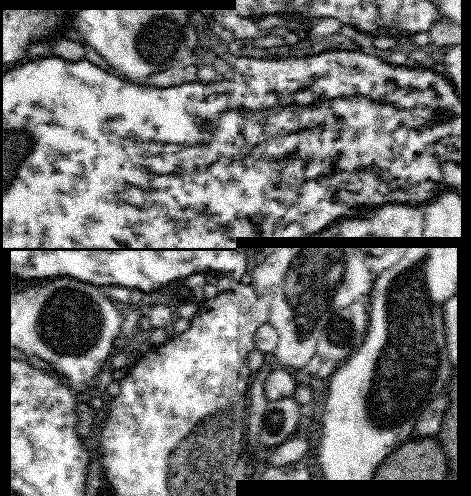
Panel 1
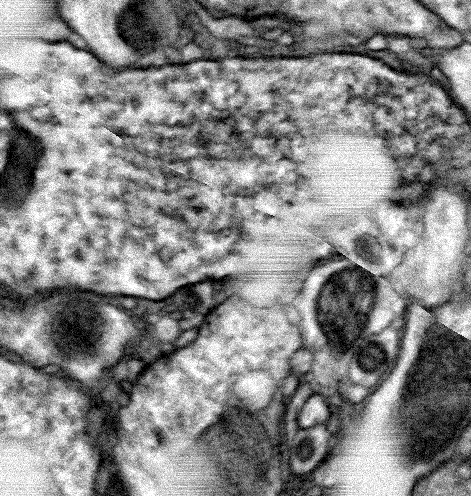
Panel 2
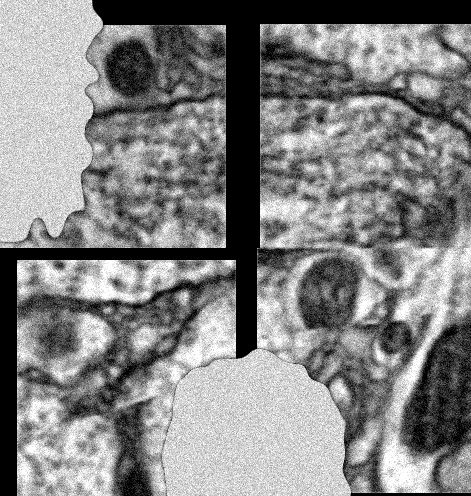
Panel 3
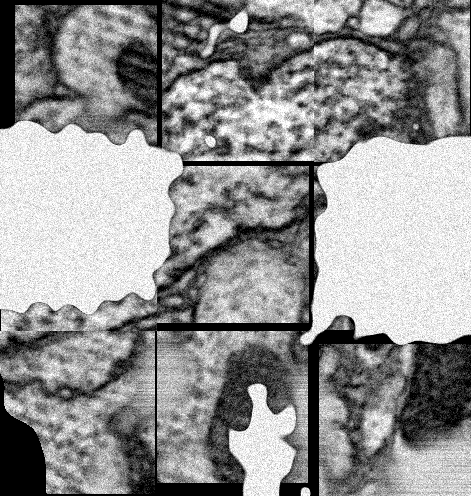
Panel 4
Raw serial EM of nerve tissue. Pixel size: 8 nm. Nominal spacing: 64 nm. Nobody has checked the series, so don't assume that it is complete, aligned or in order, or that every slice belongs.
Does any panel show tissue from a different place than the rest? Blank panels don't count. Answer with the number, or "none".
none

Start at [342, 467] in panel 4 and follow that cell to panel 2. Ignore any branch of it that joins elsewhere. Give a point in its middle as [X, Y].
[310, 446]

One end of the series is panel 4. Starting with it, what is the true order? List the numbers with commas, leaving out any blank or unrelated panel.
4, 3, 2, 1

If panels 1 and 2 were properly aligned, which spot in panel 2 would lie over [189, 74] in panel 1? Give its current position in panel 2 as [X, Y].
[168, 54]

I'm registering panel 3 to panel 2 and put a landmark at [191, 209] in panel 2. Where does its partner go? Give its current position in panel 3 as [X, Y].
[143, 229]

